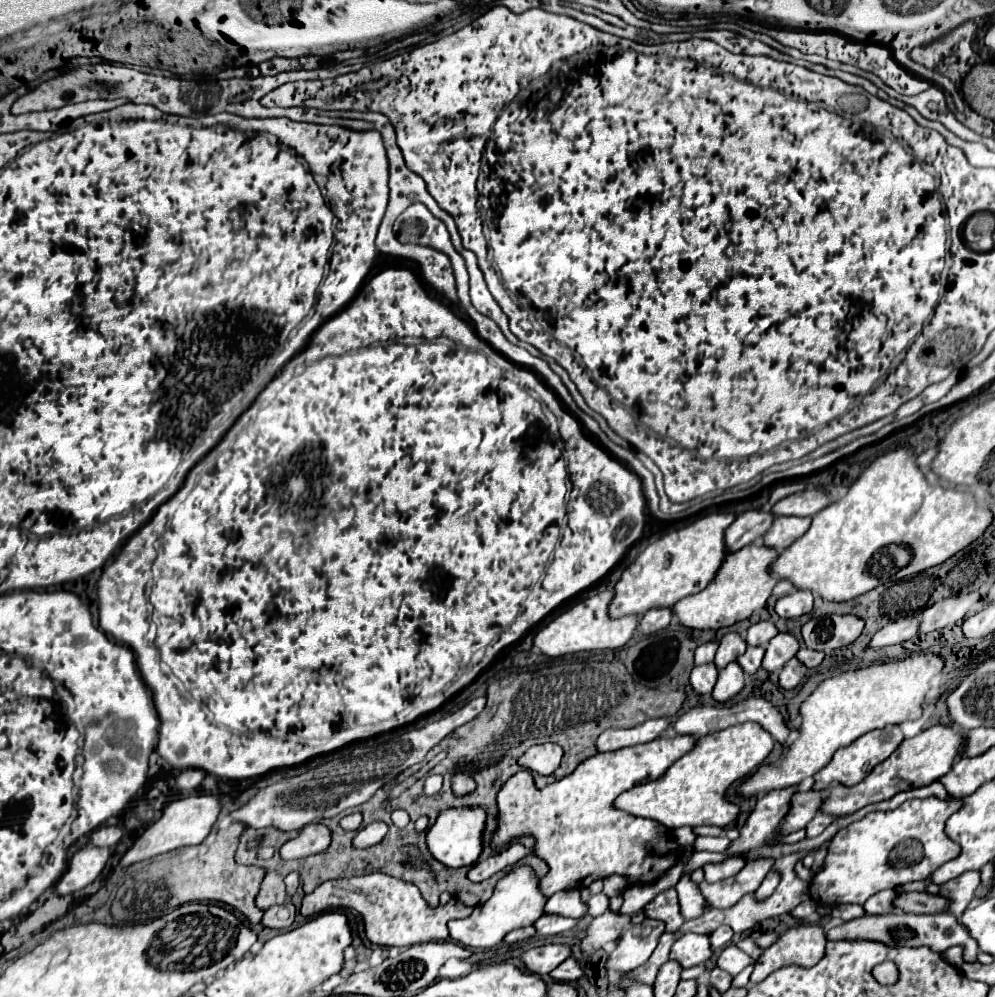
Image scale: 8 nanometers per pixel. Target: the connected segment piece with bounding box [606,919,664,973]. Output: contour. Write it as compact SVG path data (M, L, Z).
M644 919L640 925L630 925L622 935L616 949L606 959L606 969L616 973L628 973L648 961L664 933L664 923Z

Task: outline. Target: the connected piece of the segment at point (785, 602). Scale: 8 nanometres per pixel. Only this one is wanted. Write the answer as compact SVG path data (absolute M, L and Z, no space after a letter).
M792 591L788 595L784 595L782 599L778 599L776 603L776 613L780 617L792 619L792 617L800 617L812 611L812 593L810 591Z

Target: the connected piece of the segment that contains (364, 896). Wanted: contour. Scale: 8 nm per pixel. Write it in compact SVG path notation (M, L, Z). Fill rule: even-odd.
M370 873L370 875L354 877L352 881L348 879L326 881L318 885L312 893L304 895L300 913L304 917L314 917L332 907L356 909L366 921L366 937L374 945L388 945L388 947L410 947L416 943L448 939L446 923L450 919L460 919L460 917L464 919L472 913L472 907L462 905L454 897L446 905L430 907L414 883L404 883L402 879L396 879L386 873Z

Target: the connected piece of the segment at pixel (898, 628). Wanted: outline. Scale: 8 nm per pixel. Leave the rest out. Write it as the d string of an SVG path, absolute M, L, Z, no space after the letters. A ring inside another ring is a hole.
M918 615L916 617L904 617L904 619L898 619L894 623L888 623L882 631L878 631L872 637L870 647L886 647L886 645L896 645L902 641L908 641L918 633L918 627L920 627Z

